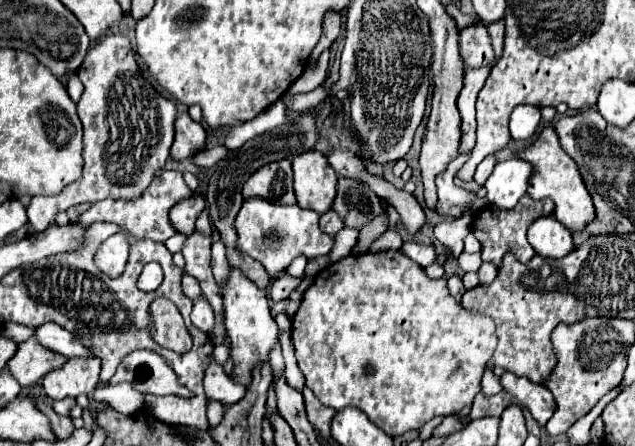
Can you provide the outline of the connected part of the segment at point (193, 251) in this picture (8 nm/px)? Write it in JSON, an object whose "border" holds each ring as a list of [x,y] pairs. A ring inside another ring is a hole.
{"border":[[[194,230],[188,236],[188,240],[184,242],[184,248],[182,248],[182,254],[184,254],[184,260],[186,260],[186,268],[184,270],[188,274],[192,274],[200,282],[202,294],[210,302],[210,306],[214,311],[215,326],[211,332],[212,335],[210,335],[212,343],[215,346],[226,343],[231,349],[231,340],[226,335],[225,327],[222,323],[223,303],[220,296],[220,288],[214,282],[212,268],[210,268],[210,246],[212,246],[210,236],[204,236],[198,230]]]}

